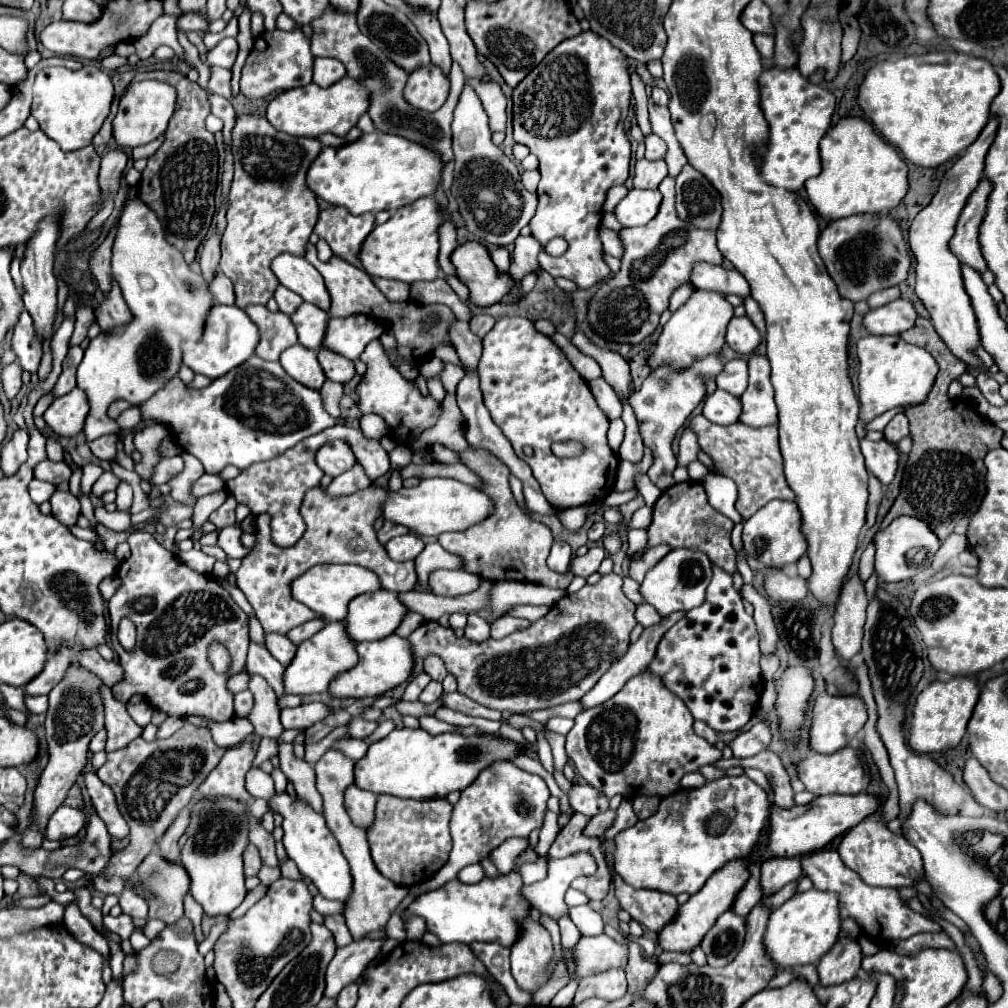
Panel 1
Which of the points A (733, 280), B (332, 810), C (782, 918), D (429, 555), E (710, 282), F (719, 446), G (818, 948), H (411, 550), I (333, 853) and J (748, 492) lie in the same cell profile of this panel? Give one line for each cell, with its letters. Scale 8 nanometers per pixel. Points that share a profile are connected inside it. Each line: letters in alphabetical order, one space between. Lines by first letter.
A E
B
C G
D
F J
H
I

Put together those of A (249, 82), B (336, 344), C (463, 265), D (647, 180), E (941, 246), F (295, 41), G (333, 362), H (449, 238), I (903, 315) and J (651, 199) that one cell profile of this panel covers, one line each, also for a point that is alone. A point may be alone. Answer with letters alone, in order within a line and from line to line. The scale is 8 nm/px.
A F
B
C
D
E
G
H
I
J

